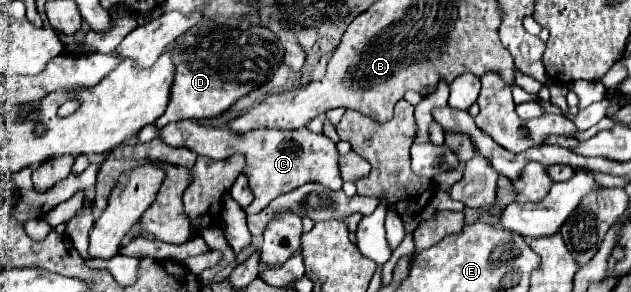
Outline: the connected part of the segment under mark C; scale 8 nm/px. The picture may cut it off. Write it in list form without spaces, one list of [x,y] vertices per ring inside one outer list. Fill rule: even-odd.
[[[181,120],[159,128],[159,138],[169,146],[193,148],[193,152],[197,152],[199,156],[207,156],[213,160],[225,160],[225,156],[243,154],[245,176],[249,178],[249,186],[255,194],[253,204],[245,208],[247,214],[261,212],[275,196],[291,192],[307,182],[317,182],[331,190],[341,190],[343,186],[335,144],[325,134],[317,134],[307,128],[299,130],[257,128],[253,132],[247,132],[245,136],[233,136],[227,128],[211,128],[201,126],[193,120]]]

